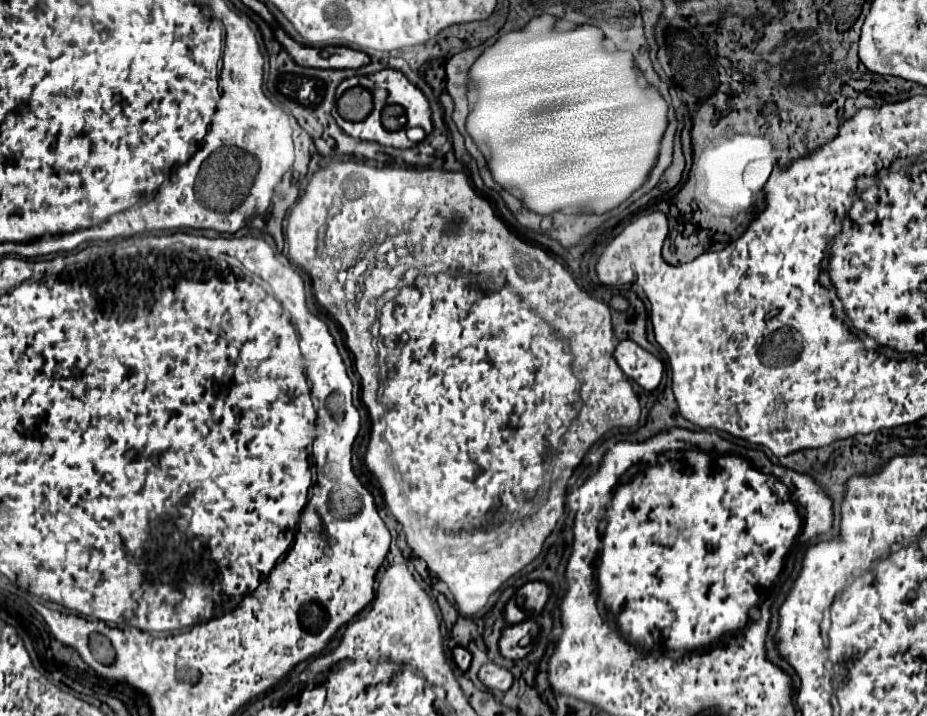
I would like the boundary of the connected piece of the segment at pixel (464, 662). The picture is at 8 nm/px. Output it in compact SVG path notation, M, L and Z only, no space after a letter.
M457 646L457 648L453 648L453 662L455 662L455 666L457 666L461 672L467 672L469 662L471 662L471 654L469 654L465 648Z

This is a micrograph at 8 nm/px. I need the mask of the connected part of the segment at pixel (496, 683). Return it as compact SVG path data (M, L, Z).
M485 664L479 670L479 680L489 690L509 690L509 686L513 682L513 676L511 676L509 670L505 670L497 664Z

